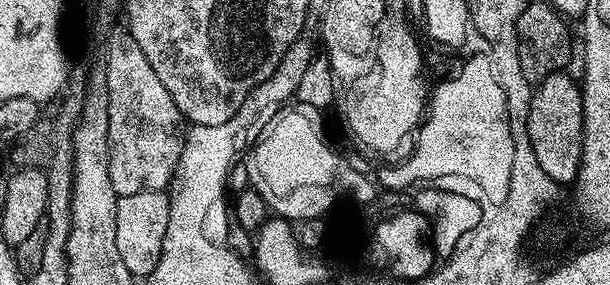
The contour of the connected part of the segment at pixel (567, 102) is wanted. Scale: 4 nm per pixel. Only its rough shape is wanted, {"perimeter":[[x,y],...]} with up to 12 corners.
{"perimeter":[[568,71],[536,81],[531,158],[554,185],[581,165],[581,85]]}

